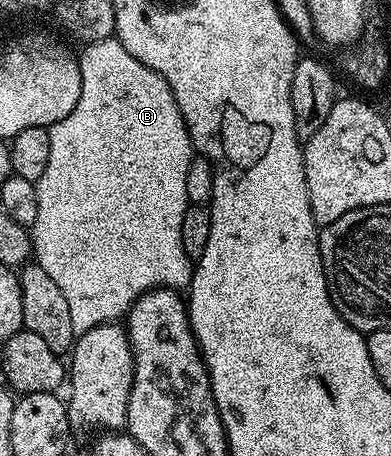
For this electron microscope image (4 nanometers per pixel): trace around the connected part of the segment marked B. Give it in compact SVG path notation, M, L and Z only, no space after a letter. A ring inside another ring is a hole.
M115 38L94 40L86 43L79 52L81 65L81 89L79 102L75 102L75 110L67 114L59 122L55 122L49 129L51 138L51 155L47 167L43 170L43 178L35 183L39 198L39 214L35 218L31 229L31 252L35 263L47 270L51 277L63 290L63 298L67 298L67 306L71 313L71 330L80 334L87 330L95 330L100 324L111 324L120 321L128 313L130 306L136 302L144 292L152 288L171 288L174 290L188 289L193 281L194 261L189 259L187 250L183 250L183 214L189 209L187 196L187 170L195 157L195 149L189 131L185 125L183 114L171 94L171 86L151 66L143 66L135 54L127 54L127 46L123 46Z

